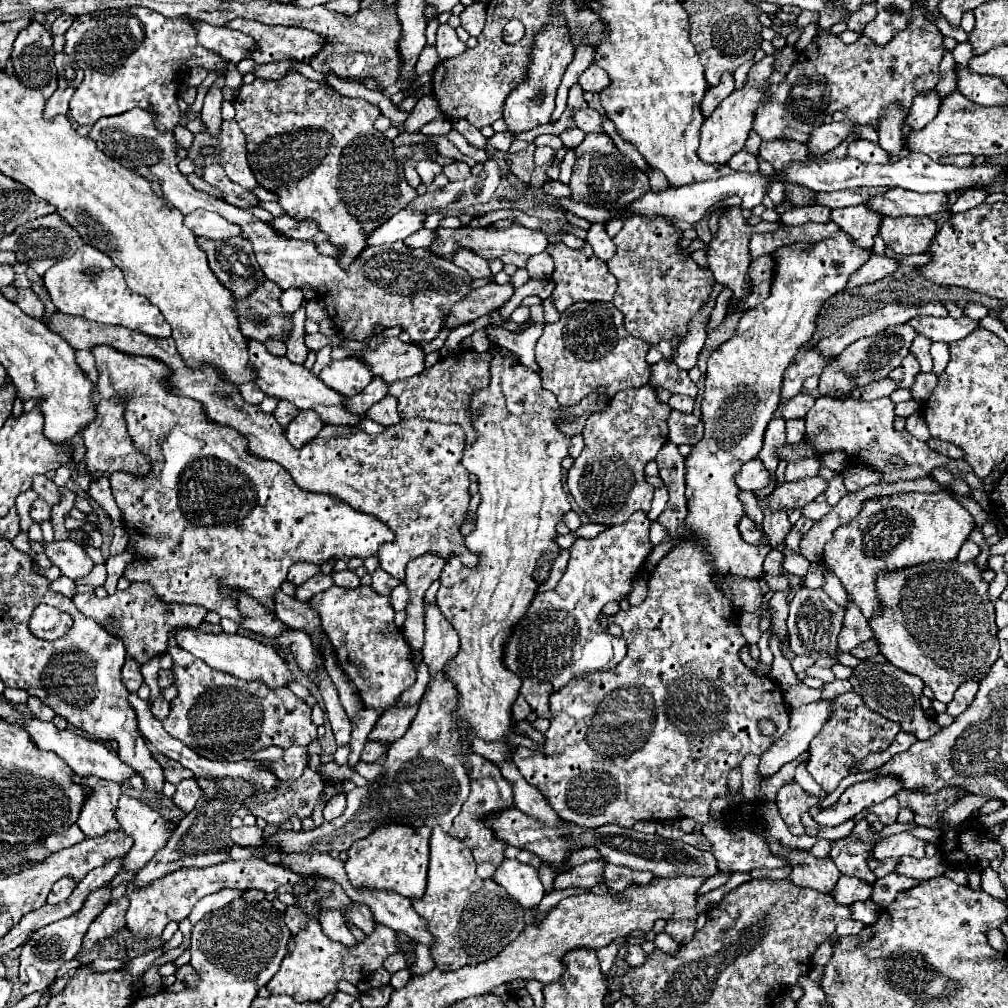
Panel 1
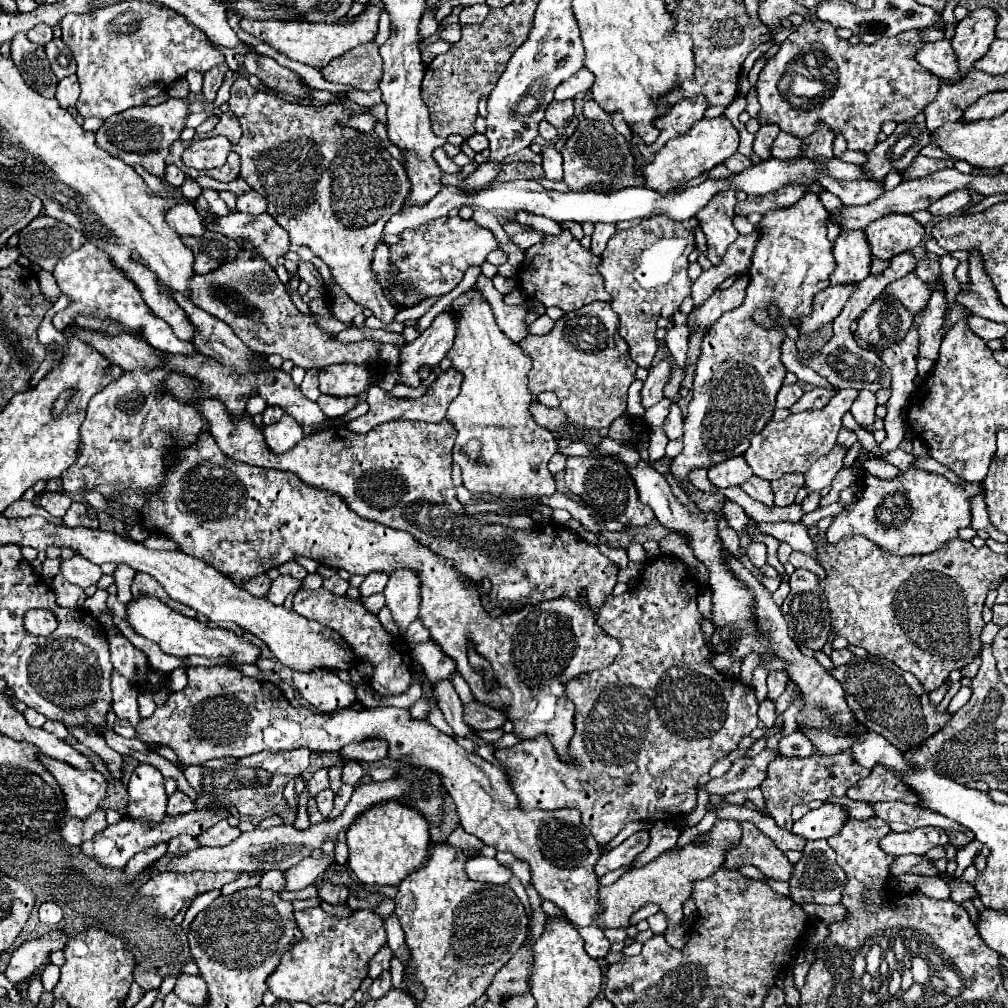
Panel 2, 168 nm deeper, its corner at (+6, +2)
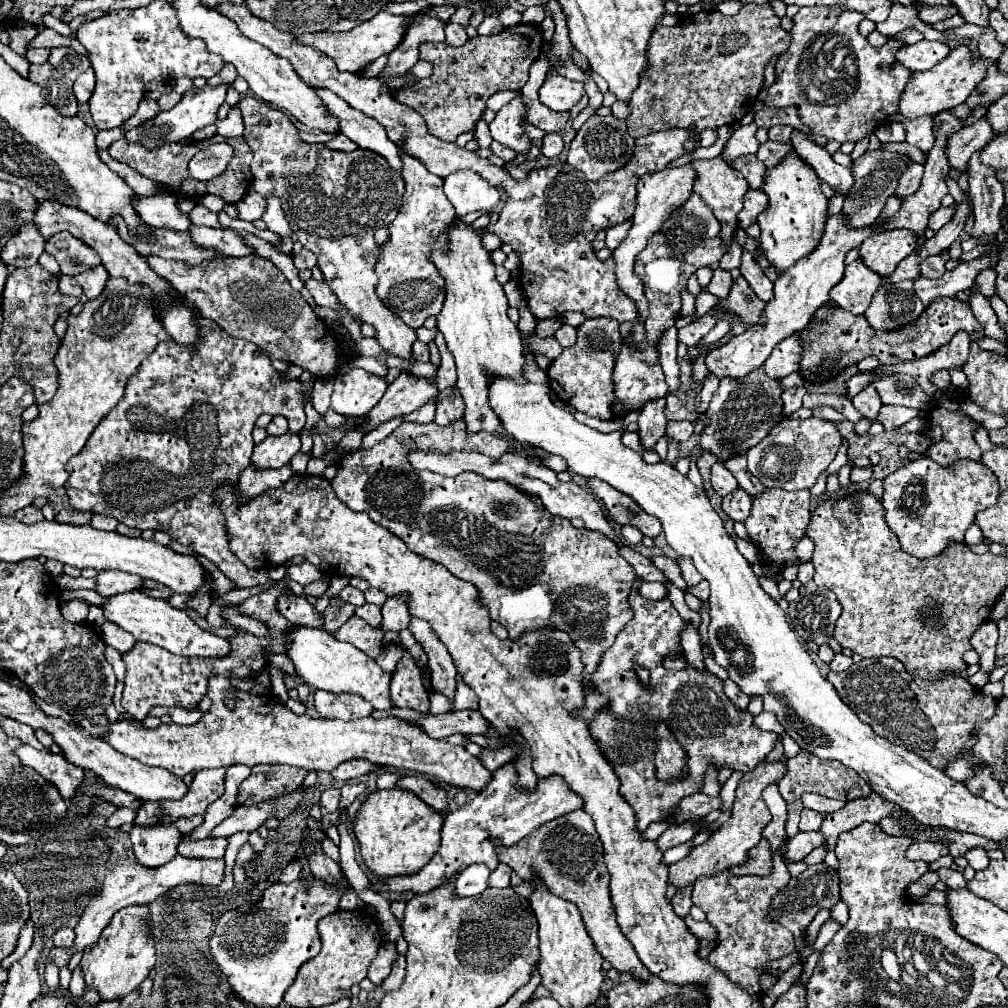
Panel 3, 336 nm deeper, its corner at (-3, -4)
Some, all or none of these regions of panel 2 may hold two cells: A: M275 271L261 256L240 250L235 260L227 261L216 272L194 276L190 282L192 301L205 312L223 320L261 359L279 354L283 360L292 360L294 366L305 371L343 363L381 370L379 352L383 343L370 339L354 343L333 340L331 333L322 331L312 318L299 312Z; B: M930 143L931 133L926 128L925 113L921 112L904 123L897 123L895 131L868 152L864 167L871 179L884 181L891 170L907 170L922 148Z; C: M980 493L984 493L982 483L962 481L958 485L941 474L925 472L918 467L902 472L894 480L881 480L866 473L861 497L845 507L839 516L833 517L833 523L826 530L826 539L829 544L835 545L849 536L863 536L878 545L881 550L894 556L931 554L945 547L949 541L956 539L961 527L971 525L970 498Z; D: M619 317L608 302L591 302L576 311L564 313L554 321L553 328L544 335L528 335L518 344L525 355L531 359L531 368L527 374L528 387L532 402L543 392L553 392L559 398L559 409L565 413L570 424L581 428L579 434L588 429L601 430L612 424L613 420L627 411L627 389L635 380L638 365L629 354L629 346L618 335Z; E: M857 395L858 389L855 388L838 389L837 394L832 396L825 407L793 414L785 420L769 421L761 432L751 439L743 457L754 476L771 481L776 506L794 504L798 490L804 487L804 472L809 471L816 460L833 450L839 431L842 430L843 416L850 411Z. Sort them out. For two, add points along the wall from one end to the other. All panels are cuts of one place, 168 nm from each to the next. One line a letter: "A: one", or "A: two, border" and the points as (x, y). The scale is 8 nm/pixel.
A: one
B: one
C: one
D: one
E: two, border (803, 473), (800, 471), (788, 471), (771, 481)

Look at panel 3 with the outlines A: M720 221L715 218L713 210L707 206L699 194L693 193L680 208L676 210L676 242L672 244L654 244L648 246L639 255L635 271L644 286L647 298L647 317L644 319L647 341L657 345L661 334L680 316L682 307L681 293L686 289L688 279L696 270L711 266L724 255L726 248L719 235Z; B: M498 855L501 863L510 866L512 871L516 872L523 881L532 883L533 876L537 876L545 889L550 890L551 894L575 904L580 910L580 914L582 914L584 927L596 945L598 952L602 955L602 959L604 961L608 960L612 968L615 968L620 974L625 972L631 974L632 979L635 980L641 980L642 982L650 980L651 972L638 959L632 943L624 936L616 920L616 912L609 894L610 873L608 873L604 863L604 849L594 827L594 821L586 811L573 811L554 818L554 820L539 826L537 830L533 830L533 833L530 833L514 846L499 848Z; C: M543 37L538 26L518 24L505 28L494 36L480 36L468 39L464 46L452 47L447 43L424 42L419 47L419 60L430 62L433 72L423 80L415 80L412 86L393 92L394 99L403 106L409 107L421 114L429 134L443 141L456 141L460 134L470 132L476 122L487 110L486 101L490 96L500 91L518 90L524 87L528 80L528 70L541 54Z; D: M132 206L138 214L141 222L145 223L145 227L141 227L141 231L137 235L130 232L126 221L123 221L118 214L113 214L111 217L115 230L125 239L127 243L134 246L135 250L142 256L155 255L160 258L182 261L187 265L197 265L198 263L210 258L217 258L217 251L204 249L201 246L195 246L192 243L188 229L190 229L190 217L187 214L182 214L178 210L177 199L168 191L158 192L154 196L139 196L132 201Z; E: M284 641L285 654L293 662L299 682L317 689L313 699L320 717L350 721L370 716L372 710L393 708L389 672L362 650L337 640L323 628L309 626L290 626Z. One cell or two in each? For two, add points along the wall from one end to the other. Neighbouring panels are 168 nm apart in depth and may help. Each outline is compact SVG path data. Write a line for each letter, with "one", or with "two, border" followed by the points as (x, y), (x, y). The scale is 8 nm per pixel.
A: one
B: one
C: one
D: two, border (145, 225), (155, 228), (166, 227), (183, 232), (186, 231)
E: two, border (317, 690), (324, 689), (334, 693), (353, 693), (363, 697), (375, 709)

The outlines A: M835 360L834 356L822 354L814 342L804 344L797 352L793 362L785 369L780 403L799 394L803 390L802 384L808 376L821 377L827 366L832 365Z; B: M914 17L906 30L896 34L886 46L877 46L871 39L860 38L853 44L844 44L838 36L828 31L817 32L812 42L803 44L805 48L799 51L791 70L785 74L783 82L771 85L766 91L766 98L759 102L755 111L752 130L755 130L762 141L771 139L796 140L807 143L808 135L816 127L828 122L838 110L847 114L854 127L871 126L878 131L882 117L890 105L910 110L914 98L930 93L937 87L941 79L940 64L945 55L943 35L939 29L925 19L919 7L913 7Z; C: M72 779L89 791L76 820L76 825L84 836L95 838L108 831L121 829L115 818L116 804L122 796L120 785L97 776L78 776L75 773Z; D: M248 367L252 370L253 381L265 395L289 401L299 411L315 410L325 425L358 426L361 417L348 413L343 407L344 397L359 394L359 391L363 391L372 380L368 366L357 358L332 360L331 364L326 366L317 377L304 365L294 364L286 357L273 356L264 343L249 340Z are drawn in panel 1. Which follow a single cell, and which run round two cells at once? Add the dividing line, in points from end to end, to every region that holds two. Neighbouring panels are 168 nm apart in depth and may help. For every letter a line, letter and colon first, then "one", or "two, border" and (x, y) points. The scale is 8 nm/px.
A: one
B: one
C: one
D: two, border (318, 378), (331, 388), (343, 397)

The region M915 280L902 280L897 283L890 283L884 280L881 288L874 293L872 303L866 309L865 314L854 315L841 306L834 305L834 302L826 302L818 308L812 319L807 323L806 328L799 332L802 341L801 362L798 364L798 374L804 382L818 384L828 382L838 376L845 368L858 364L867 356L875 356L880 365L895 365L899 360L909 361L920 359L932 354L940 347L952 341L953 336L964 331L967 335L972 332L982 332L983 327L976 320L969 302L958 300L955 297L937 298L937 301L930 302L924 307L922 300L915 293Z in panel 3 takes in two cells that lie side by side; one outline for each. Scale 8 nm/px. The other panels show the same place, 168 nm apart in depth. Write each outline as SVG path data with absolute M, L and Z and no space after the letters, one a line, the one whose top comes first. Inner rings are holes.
M884 280L874 293L863 316L876 330L896 330L914 322L924 312L922 300L915 293L915 280L890 283Z
M955 297L937 298L937 301L930 302L930 305L925 307L924 312L914 322L896 330L876 330L870 326L866 316L863 316L863 314L854 315L842 309L841 306L834 305L834 302L826 302L812 315L812 319L807 323L806 328L799 332L799 337L801 337L802 341L802 354L801 362L798 364L798 374L800 374L803 383L818 384L818 382L832 380L842 370L853 364L858 364L867 356L875 356L880 365L895 365L899 360L920 359L948 344L948 342L952 341L953 336L960 331L970 335L972 332L982 332L984 329L980 322L976 320L972 309L970 309L969 302L958 300Z

